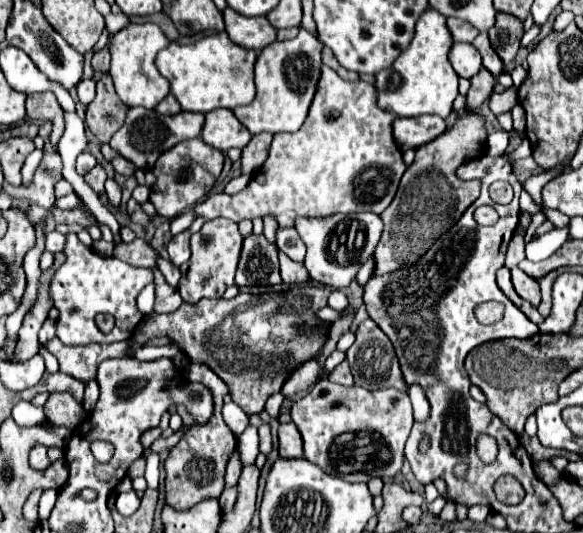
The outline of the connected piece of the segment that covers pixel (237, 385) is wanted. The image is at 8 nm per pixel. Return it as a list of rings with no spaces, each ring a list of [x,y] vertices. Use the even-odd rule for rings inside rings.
[[[291,286],[283,292],[269,294],[239,294],[231,300],[209,300],[197,304],[181,304],[171,314],[151,314],[147,316],[135,330],[135,342],[147,342],[151,336],[169,336],[179,348],[191,358],[191,362],[203,362],[211,366],[211,370],[229,386],[231,398],[243,408],[245,414],[261,414],[265,410],[265,402],[271,394],[281,392],[287,378],[305,362],[319,356],[321,348],[329,336],[329,322],[317,318],[317,310],[327,306],[327,298],[331,288],[323,286]]]

